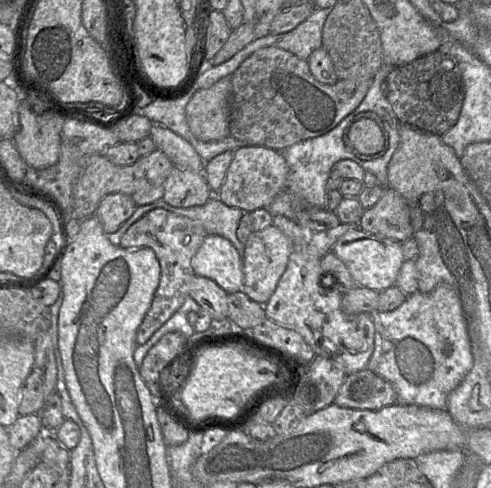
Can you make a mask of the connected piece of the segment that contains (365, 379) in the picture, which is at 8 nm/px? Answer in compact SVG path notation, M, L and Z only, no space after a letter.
M368 368L347 374L334 404L350 409L379 410L397 403L395 389Z

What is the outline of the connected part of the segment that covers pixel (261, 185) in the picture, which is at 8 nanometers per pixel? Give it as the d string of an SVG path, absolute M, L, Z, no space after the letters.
M244 146L233 151L233 159L227 170L225 179L219 191L214 194L225 205L238 208L243 212L252 213L261 208L267 209L276 196L285 189L288 175L288 165L281 151L264 146Z

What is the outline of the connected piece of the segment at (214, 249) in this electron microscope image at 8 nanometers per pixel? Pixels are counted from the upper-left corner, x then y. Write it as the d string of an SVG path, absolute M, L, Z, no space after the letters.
M208 235L199 247L191 266L195 275L213 280L227 294L242 290L242 260L233 244L219 235Z

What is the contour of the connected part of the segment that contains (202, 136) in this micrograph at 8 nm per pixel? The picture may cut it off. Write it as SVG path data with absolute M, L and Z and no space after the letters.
M231 77L221 78L209 88L198 90L186 106L192 134L203 142L219 141L230 135L229 105Z

